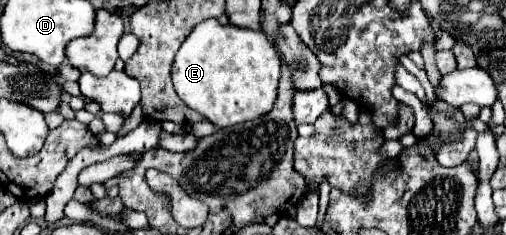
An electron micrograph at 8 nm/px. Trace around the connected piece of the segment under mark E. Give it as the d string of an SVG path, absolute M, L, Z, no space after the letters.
M216 19L198 23L180 45L172 81L180 99L216 127L256 119L272 109L280 79L280 57L264 31L220 25Z

